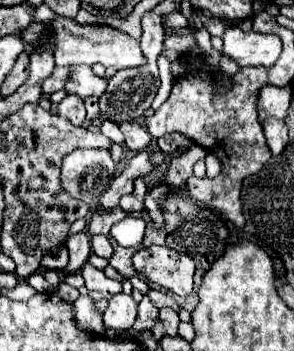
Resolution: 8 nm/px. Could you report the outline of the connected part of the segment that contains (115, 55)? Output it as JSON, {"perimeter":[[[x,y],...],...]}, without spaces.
{"perimeter":[[[58,16],[54,22],[46,22],[46,24],[36,24],[32,22],[26,30],[18,32],[28,44],[34,44],[40,40],[40,34],[52,28],[52,36],[46,38],[46,42],[56,42],[56,66],[76,66],[76,64],[96,64],[100,62],[106,68],[116,68],[116,70],[124,70],[124,68],[138,68],[138,66],[146,66],[146,56],[142,54],[140,42],[134,40],[128,34],[122,34],[110,26],[98,26],[98,24],[78,24],[72,18],[62,18]]]}

